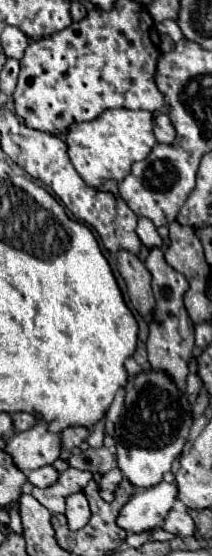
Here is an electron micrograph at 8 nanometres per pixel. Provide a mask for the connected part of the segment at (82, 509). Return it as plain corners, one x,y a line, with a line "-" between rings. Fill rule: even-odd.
73,493
73,495
69,495
69,497
65,499
65,503
67,503
65,517
67,517
67,521
69,521
69,529
71,529
71,531
81,529
81,527
89,521
89,517
91,517
89,503
87,503
85,495
83,495
83,493

